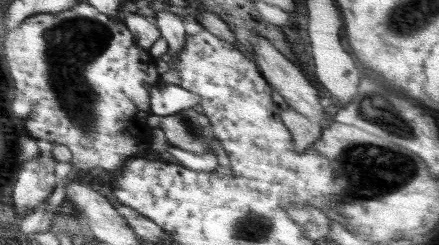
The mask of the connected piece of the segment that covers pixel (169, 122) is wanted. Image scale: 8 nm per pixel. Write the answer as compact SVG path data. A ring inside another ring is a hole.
M185 108L170 116L162 116L160 127L166 134L170 144L188 152L196 152L198 156L214 154L212 142L216 137L208 117Z

